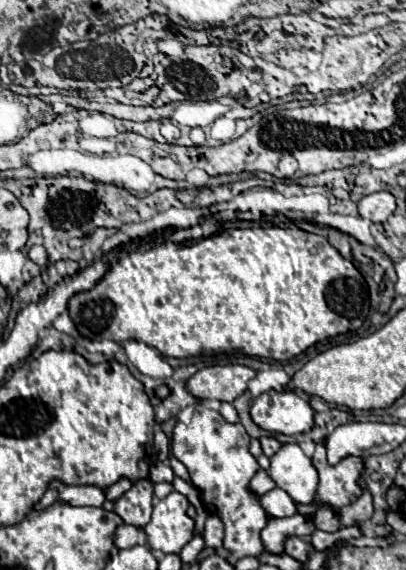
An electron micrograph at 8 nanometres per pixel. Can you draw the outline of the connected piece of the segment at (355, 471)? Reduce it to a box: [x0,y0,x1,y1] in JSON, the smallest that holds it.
[298,443,364,517]

